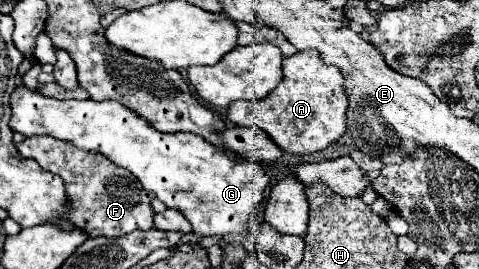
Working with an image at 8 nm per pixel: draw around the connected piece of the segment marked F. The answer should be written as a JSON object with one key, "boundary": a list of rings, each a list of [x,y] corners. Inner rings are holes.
{"boundary":[[[51,136],[25,138],[17,144],[17,150],[23,158],[33,158],[47,172],[61,176],[61,180],[65,182],[65,196],[69,204],[69,212],[65,218],[77,228],[89,232],[91,238],[115,238],[133,230],[153,228],[153,210],[149,206],[153,196],[141,188],[139,180],[135,180],[131,172],[111,164],[111,160],[107,160],[103,154],[81,150],[61,140],[51,140]]]}

